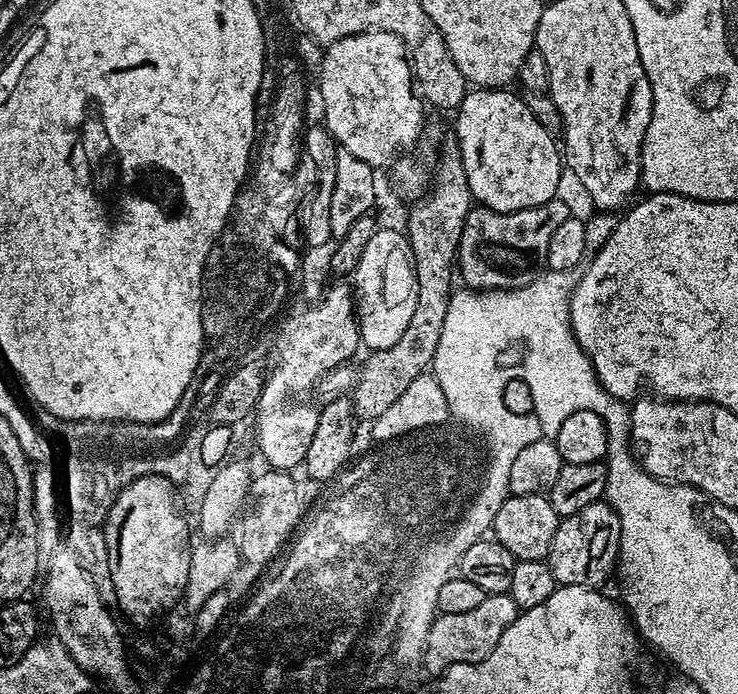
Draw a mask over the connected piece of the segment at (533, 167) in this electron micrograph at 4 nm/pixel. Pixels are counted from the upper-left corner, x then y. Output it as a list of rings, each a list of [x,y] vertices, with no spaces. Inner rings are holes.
[[[476,88],[464,97],[463,104],[455,109],[456,141],[462,145],[466,178],[472,184],[473,201],[485,208],[511,210],[532,208],[541,200],[551,200],[560,188],[560,168],[562,172],[562,152],[554,145],[554,138],[535,120],[534,114],[524,98],[511,96],[511,91],[503,88]]]

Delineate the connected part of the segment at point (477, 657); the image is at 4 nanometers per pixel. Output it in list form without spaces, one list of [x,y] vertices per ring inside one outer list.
[[[493,592],[485,595],[484,601],[474,610],[462,614],[440,612],[430,626],[422,657],[432,674],[443,674],[455,664],[477,664],[482,662],[498,646],[502,634],[516,621],[518,609],[508,592]]]

